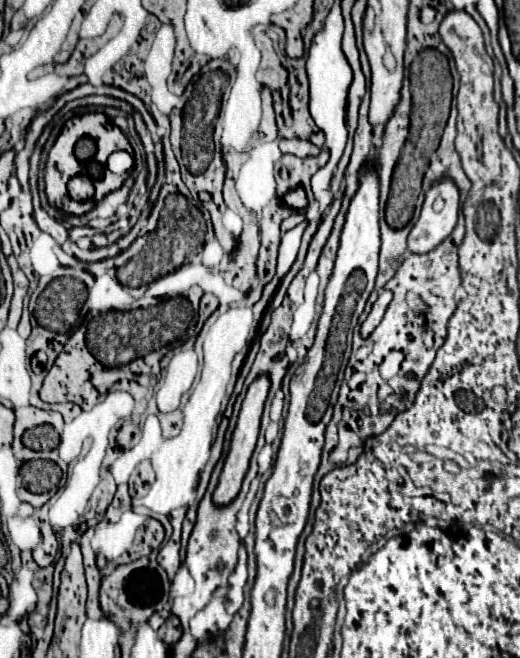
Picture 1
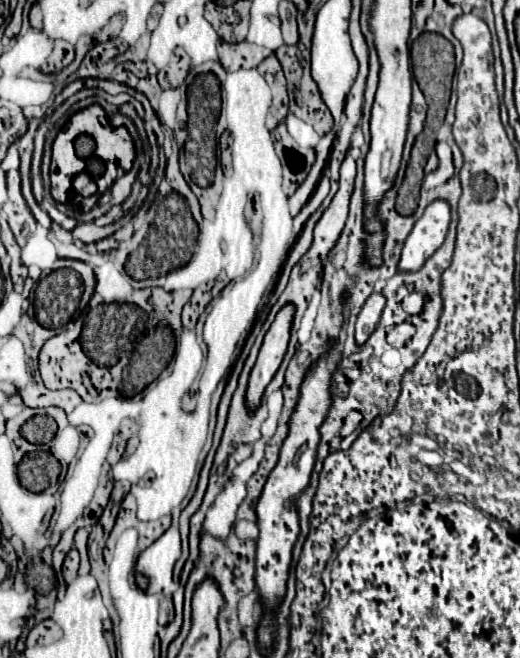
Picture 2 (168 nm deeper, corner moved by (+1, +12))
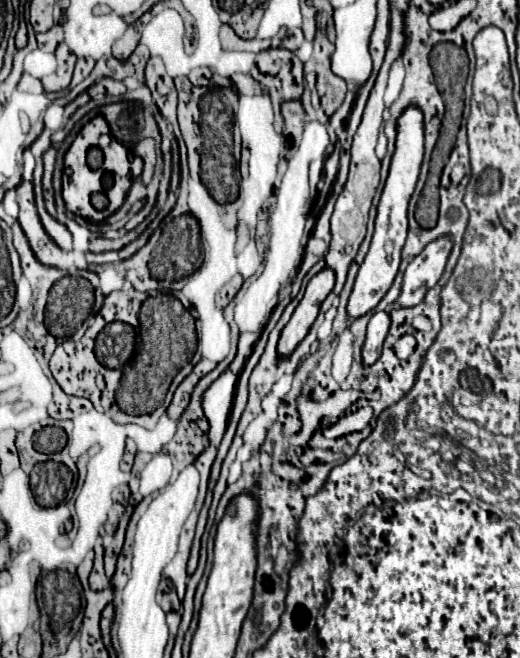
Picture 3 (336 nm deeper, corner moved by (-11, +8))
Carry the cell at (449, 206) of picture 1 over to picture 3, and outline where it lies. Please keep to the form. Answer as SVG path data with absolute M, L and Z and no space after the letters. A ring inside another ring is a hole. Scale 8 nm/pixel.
M448 236L434 240L432 244L428 244L428 248L424 248L406 268L404 272L404 282L402 282L402 290L398 296L398 306L400 308L412 308L418 306L428 288L432 288L446 266L446 260L450 256L452 250L452 242Z

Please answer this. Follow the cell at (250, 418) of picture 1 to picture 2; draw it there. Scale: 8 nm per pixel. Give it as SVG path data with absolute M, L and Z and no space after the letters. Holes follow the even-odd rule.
M292 304L284 306L278 312L276 320L272 322L270 330L264 336L264 344L262 344L258 360L250 372L250 382L248 382L248 390L246 390L248 412L254 412L260 406L264 388L274 378L274 374L286 354L286 346L290 340L290 324L292 324Z

